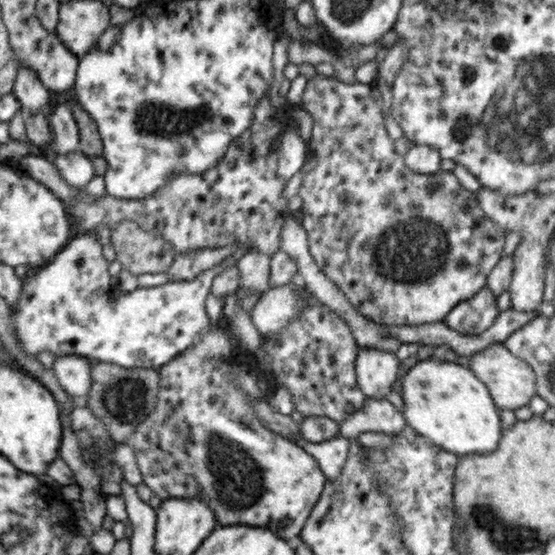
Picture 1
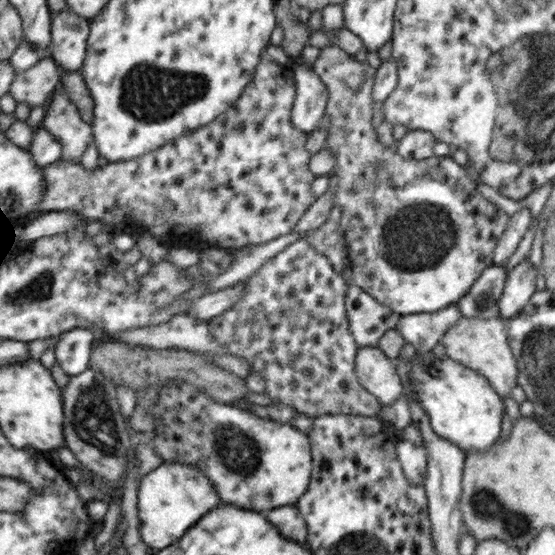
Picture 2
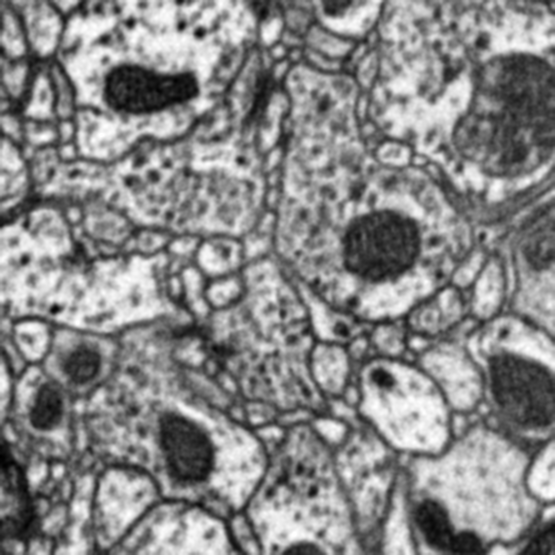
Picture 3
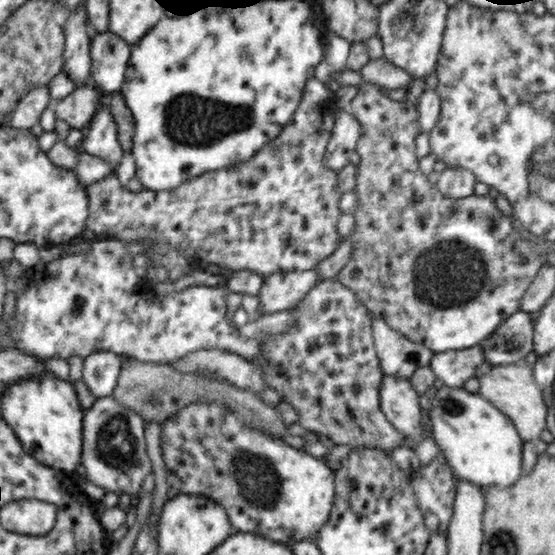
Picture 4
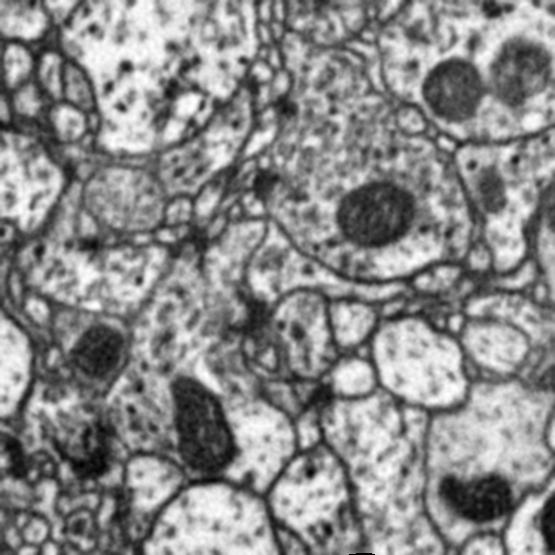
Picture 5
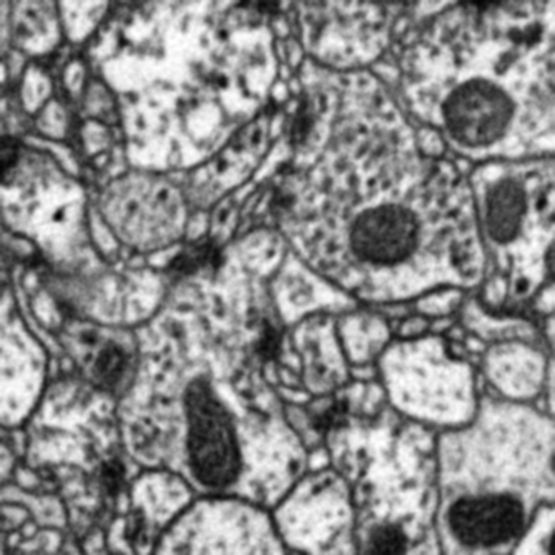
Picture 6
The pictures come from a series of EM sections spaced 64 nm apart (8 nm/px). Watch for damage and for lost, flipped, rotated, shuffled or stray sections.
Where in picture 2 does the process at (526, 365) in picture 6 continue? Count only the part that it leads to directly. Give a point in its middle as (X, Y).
(484, 344)

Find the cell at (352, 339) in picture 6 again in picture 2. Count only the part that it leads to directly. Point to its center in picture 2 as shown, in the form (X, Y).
(376, 372)

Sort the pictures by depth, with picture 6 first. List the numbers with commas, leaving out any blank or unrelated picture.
6, 5, 1, 3, 4, 2

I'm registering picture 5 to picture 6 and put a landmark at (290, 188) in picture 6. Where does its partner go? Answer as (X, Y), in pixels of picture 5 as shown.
(272, 169)

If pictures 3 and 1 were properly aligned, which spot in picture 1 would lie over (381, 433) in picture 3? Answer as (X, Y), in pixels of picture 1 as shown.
(435, 439)

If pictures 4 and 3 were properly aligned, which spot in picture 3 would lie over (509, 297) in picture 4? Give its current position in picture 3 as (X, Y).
(444, 269)

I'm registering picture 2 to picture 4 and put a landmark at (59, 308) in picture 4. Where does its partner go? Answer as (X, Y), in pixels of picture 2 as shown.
(28, 287)

